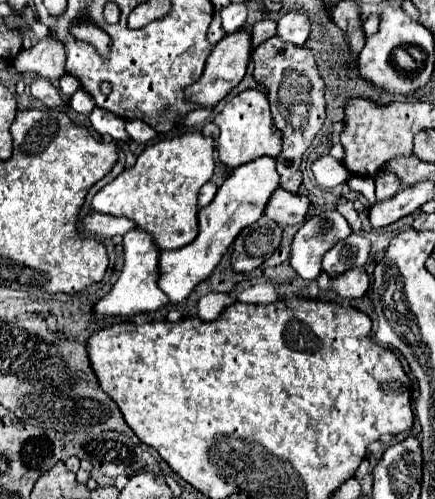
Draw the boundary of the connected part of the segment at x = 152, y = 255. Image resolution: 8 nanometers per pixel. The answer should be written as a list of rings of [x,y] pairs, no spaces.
[[[137,228],[129,230],[123,236],[123,254],[125,254],[123,256],[125,264],[123,264],[121,276],[103,298],[95,300],[95,304],[93,304],[95,316],[135,316],[141,312],[155,312],[161,306],[169,304],[169,300],[157,286],[159,250],[157,250],[157,246],[153,246],[153,240],[149,238],[149,234],[145,234],[143,230],[137,230]]]

